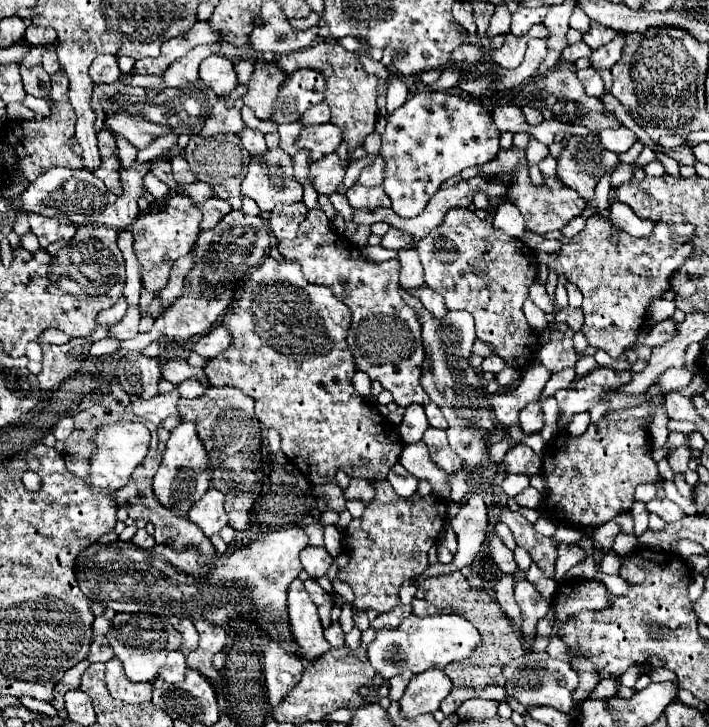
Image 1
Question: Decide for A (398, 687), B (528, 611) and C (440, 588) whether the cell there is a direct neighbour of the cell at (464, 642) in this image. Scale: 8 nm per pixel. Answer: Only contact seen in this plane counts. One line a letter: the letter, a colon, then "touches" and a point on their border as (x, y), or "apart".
A: touches (401, 672)
B: apart
C: touches (475, 629)

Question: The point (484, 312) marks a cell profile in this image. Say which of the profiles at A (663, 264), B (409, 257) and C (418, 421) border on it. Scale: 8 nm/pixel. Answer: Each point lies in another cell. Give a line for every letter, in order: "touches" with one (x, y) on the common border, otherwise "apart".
A: touches (536, 257)
B: touches (418, 258)
C: apart

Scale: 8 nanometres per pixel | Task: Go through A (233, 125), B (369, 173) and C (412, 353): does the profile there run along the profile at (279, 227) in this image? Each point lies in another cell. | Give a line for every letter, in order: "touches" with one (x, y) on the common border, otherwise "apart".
A: apart
B: apart
C: touches (296, 231)

